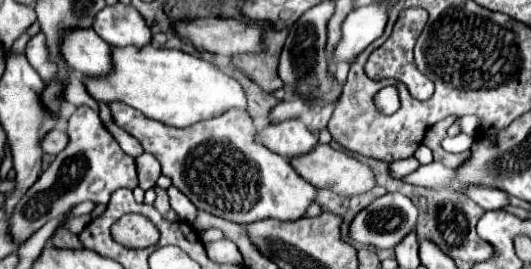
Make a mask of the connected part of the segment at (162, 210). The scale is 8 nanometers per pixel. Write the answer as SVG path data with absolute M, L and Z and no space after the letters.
M154 187L154 191L156 191L156 201L154 201L156 211L158 211L164 219L168 219L168 221L176 221L178 215L176 215L176 211L170 207L170 201L168 201L166 191L160 189L160 187Z

